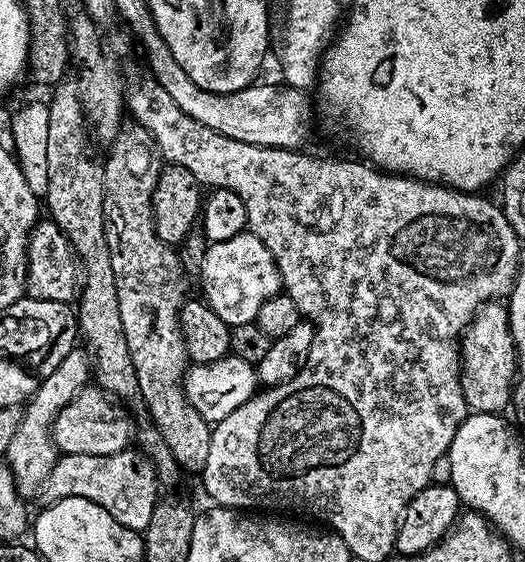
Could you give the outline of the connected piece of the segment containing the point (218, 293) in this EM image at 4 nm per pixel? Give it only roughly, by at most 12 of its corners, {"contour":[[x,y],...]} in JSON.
{"contour":[[251,233],[209,243],[201,291],[226,325],[256,320],[281,274]]}

